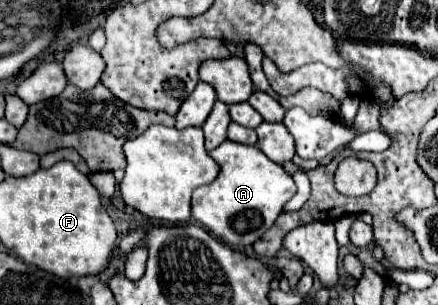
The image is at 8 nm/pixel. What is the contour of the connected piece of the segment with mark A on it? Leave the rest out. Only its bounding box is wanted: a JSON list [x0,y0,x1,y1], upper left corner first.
[191,141,295,247]

